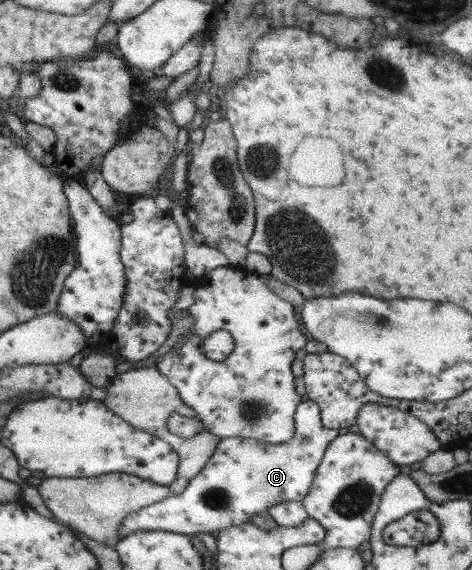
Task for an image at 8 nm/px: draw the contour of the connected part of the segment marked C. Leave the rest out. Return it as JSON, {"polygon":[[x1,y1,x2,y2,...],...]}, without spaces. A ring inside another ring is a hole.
{"polygon":[[308,400,295,411,294,437,288,443,269,445,254,438,224,438,184,492,128,515,121,522,119,540,143,530,187,536,204,532,216,537,220,530,251,522,276,504,304,501,327,447,338,436,336,429,323,426,318,406]]}

